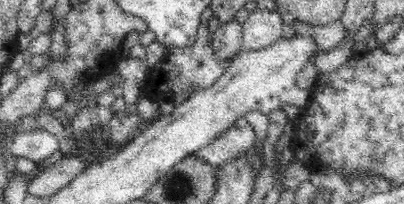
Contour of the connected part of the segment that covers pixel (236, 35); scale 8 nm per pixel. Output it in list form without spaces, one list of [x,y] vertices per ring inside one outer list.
[[[236,18],[228,22],[221,22],[212,39],[215,56],[221,60],[231,60],[243,51],[242,24]]]

